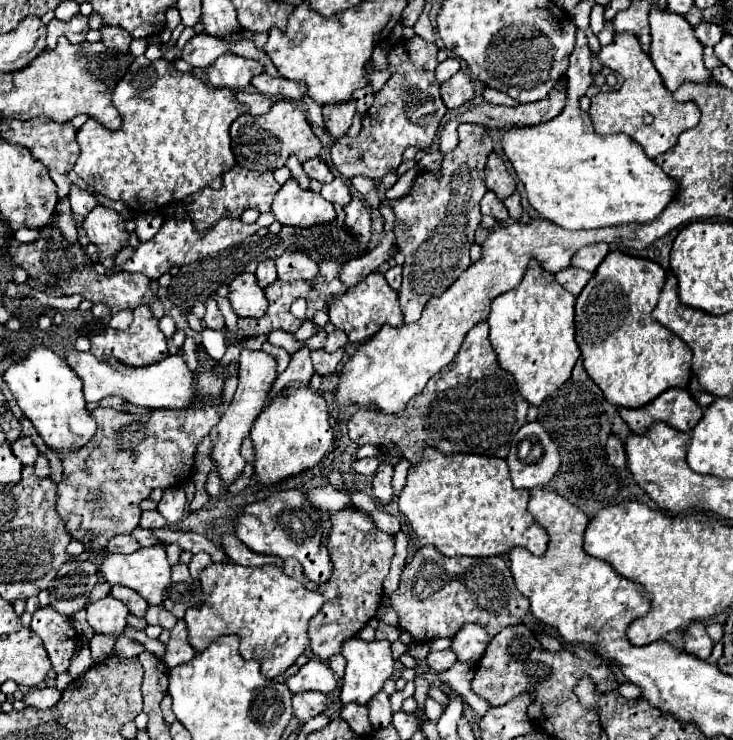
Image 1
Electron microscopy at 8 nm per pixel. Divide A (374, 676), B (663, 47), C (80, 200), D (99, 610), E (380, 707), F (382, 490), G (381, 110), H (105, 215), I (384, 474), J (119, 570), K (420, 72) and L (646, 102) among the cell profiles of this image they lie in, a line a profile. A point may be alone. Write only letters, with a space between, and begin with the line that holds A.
A
B
C
D
E
F I
G K
H
J
L

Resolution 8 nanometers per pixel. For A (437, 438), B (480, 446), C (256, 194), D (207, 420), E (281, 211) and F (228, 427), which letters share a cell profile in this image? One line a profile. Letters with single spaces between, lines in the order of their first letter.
A B
C
D
E
F

